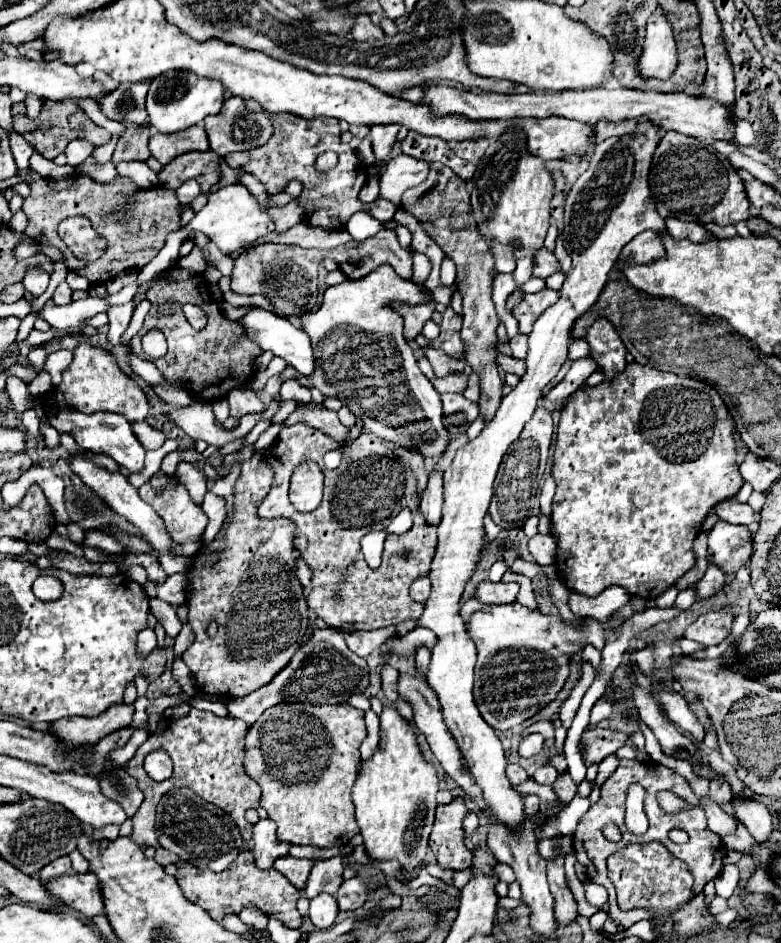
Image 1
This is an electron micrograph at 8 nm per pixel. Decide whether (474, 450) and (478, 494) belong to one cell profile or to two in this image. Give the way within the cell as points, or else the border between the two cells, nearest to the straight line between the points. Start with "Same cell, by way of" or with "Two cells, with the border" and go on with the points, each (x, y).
Same cell, by way of (479, 472)

